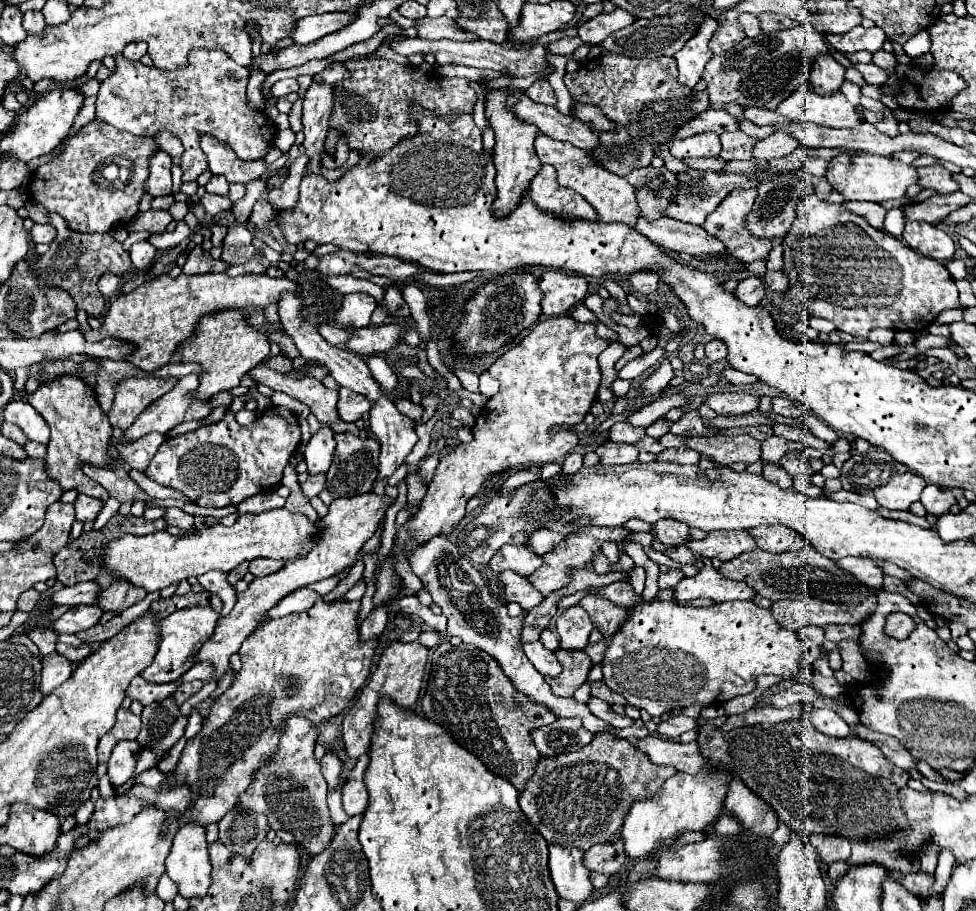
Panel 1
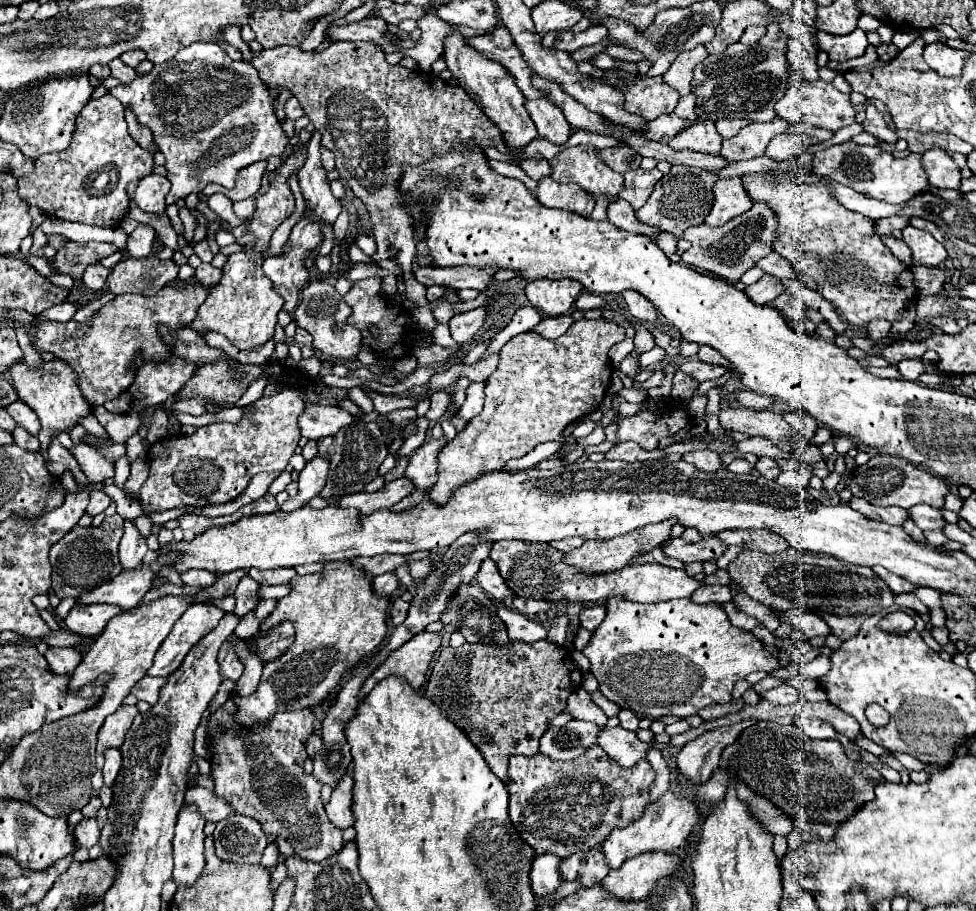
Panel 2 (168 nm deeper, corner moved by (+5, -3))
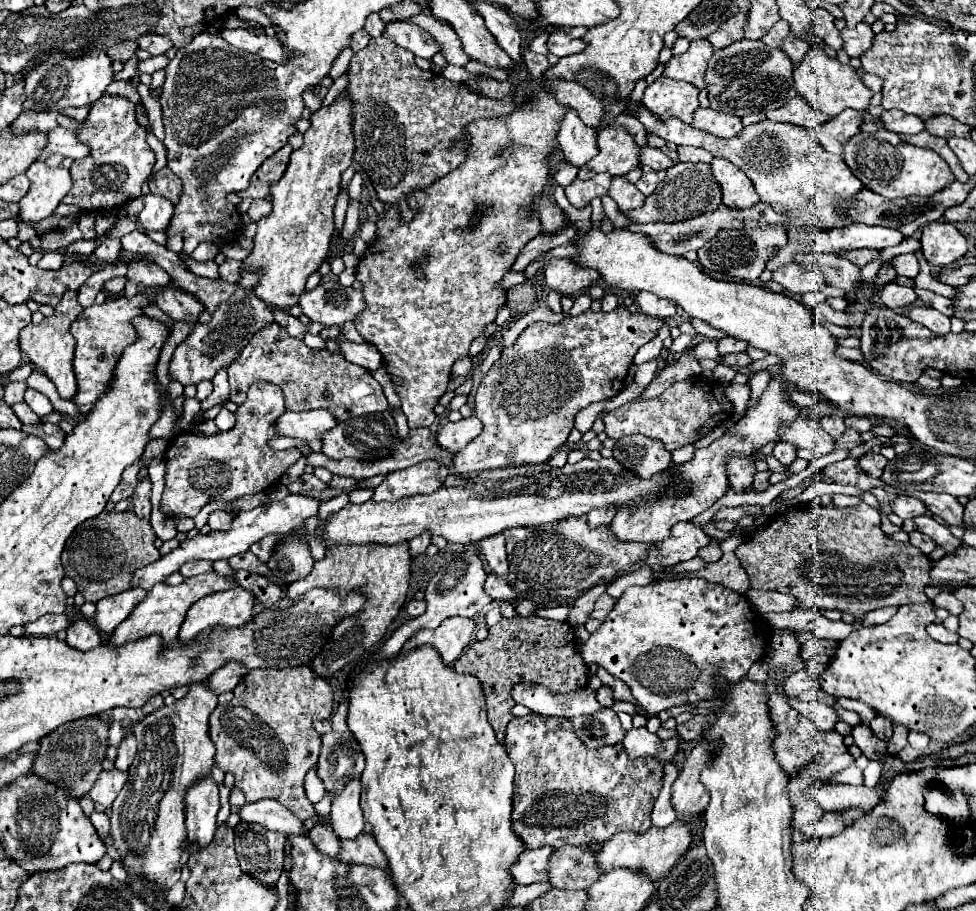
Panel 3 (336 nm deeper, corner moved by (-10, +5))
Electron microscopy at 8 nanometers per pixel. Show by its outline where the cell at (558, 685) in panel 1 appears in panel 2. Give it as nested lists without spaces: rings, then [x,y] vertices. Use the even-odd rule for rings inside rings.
[[[539,640],[535,644],[513,642],[509,648],[501,646],[483,646],[483,644],[463,644],[459,648],[445,646],[435,658],[425,696],[439,706],[439,710],[453,720],[457,728],[465,732],[465,736],[479,748],[491,772],[507,782],[509,758],[523,754],[535,756],[539,750],[539,738],[549,728],[549,722],[565,708],[567,696],[581,688],[583,676],[581,670],[573,664],[567,648],[551,644],[547,640]]]

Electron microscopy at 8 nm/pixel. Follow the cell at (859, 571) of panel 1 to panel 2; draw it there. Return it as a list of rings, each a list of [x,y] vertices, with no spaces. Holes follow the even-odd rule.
[[[875,566],[873,568],[875,570],[875,574],[893,590],[893,594],[899,594],[899,592],[913,592],[915,590],[915,586],[911,584],[911,582],[905,582],[905,580],[901,580],[899,576],[895,576],[895,574],[889,574],[885,568],[881,568],[881,566]]]

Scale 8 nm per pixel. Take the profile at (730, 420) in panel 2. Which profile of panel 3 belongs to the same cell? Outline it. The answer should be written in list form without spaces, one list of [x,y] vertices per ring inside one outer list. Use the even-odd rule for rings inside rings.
[[[798,418],[792,422],[792,426],[782,426],[780,436],[784,442],[792,442],[798,448],[812,450],[816,456],[834,452],[834,438],[826,434],[820,422],[814,418]]]

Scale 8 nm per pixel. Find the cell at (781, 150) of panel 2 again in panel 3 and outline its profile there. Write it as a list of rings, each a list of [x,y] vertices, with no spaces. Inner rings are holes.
[[[844,110],[842,114],[828,120],[824,126],[816,128],[816,142],[820,142],[824,150],[832,154],[842,154],[842,144],[860,132],[862,116],[864,112]]]

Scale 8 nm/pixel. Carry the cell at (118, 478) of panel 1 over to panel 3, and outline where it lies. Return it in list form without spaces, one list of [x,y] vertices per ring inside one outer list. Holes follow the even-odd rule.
[[[40,422],[38,426],[24,426],[22,428],[26,434],[32,434],[32,436],[40,436],[48,448],[60,448],[62,444],[62,438],[64,438],[64,432],[56,426],[56,424],[48,424],[48,422]]]

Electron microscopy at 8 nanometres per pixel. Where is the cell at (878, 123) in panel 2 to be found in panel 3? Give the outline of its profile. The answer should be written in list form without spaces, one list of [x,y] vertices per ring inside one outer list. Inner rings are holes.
[[[886,110],[880,114],[880,122],[886,130],[896,134],[918,134],[924,130],[922,118],[916,118],[914,114],[904,114],[902,110]]]

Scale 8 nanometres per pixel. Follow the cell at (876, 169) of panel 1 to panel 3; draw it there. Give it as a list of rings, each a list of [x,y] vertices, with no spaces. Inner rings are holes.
[[[878,130],[874,134],[860,132],[844,144],[844,162],[852,170],[852,174],[872,192],[882,194],[886,198],[908,198],[908,196],[932,196],[950,182],[954,182],[954,174],[944,162],[944,158],[930,150],[920,148],[910,142],[904,142],[898,134],[888,130]]]

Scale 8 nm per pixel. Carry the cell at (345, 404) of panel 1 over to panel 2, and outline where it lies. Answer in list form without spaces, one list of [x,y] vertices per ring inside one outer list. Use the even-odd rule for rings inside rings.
[[[309,406],[299,416],[301,436],[309,440],[319,440],[331,434],[337,434],[343,426],[351,422],[351,414],[341,408],[327,408],[327,406]]]

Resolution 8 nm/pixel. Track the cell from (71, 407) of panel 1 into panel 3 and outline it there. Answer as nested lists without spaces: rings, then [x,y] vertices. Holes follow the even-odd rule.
[[[68,290],[62,298],[62,302],[56,304],[54,308],[54,316],[52,318],[44,318],[38,326],[36,324],[28,324],[26,328],[22,328],[20,332],[20,348],[22,352],[30,358],[30,362],[36,366],[36,370],[44,372],[54,384],[56,390],[62,398],[70,400],[74,398],[72,394],[76,394],[76,378],[72,372],[72,358],[74,358],[74,336],[70,334],[70,324],[78,318],[78,314],[84,310],[78,304],[78,292]]]

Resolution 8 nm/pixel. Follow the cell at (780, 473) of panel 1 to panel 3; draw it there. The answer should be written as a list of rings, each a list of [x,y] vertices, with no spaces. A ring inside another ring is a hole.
[[[778,442],[774,446],[774,458],[778,458],[784,466],[790,466],[796,460],[796,446],[792,446],[790,442]]]

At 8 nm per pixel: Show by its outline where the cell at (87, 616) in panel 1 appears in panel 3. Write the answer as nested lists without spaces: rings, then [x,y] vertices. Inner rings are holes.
[[[130,588],[126,592],[108,596],[104,600],[100,600],[96,604],[96,626],[104,632],[104,634],[112,634],[116,630],[118,624],[122,624],[132,610],[146,598],[146,590],[140,588]]]

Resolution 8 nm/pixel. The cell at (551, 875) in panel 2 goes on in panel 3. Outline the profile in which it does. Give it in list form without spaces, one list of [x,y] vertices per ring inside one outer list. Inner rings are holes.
[[[550,846],[544,848],[536,848],[536,850],[524,850],[516,862],[510,866],[510,874],[512,880],[516,884],[534,884],[534,882],[546,882],[548,874],[548,858],[552,854]]]

